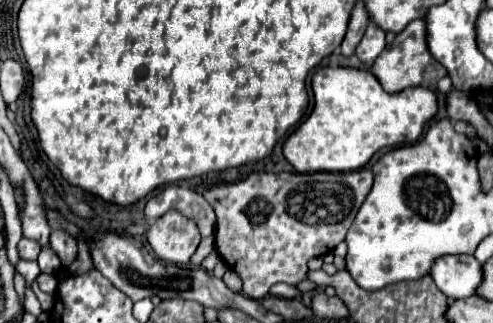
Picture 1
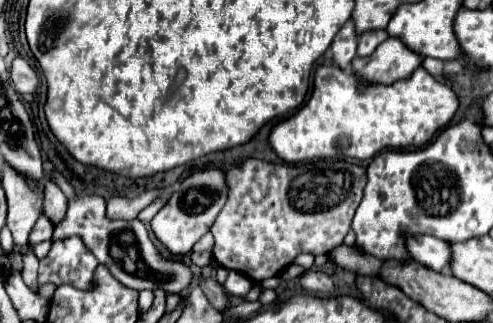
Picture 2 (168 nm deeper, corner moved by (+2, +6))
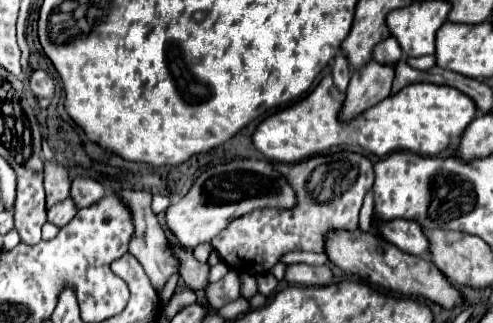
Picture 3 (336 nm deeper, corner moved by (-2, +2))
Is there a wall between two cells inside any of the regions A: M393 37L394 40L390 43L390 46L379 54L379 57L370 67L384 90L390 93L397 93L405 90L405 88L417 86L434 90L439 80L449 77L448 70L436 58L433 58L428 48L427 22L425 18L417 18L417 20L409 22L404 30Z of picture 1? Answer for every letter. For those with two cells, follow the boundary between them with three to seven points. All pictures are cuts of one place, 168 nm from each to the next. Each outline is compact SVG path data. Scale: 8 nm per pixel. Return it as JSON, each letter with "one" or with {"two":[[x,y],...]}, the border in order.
{"A":"one"}

